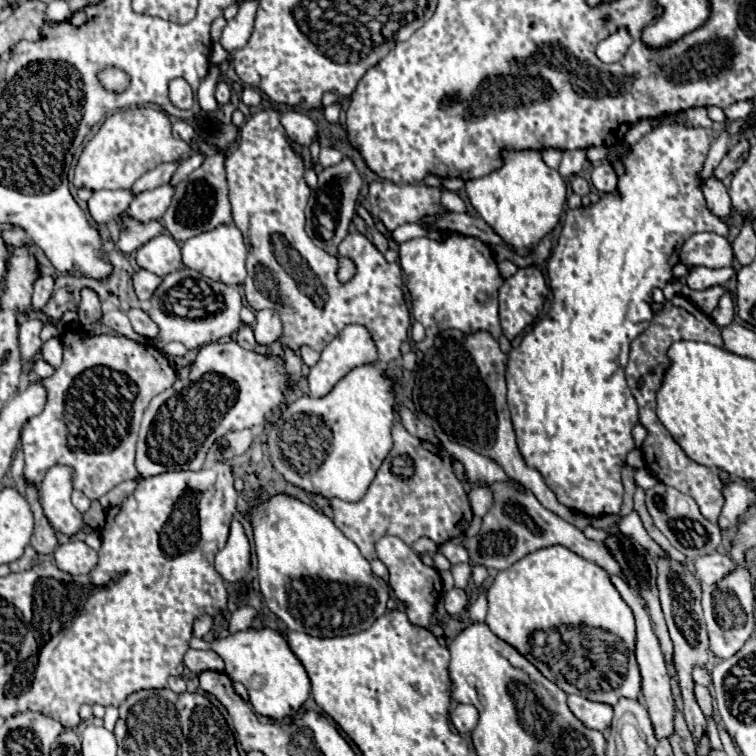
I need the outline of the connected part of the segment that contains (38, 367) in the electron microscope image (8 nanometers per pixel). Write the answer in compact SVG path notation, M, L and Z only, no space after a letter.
M38 356L38 358L34 360L34 372L36 372L40 378L50 378L50 376L56 372L56 368L54 368L52 364L48 364L42 356Z

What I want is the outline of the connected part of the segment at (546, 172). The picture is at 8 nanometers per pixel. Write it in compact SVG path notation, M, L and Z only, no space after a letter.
M536 150L504 152L504 166L500 170L468 180L464 190L478 216L520 256L528 256L558 226L566 202L564 178L548 168Z

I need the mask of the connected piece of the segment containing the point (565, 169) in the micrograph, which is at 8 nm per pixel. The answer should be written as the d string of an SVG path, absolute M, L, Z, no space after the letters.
M566 150L562 154L562 162L560 162L558 172L564 178L570 178L582 170L584 162L586 162L586 150Z

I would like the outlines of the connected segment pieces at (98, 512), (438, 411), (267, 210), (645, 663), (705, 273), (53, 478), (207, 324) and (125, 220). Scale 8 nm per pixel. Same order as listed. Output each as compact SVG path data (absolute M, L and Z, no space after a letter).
M98 500L92 502L90 510L84 514L84 520L86 520L86 524L88 524L90 528L94 528L94 530L102 530L102 528L104 528L104 508L100 506Z
M456 330L444 332L418 360L412 396L416 416L428 426L440 426L450 440L456 440L486 458L492 458L510 478L526 486L544 508L574 524L578 530L584 530L590 526L590 518L560 504L556 494L544 482L542 474L536 468L530 468L518 450L516 432L506 404L506 362L508 356L498 348L498 342L488 336L488 332L476 332L472 336Z
M270 108L256 112L240 128L238 148L230 152L226 158L226 180L228 180L228 198L232 204L232 218L250 250L246 258L248 276L244 280L246 300L254 310L272 308L280 312L284 324L282 344L288 344L296 352L302 344L308 344L310 348L322 352L324 346L338 332L344 330L344 326L360 324L366 326L368 332L372 334L372 340L378 348L378 360L382 364L390 364L390 362L400 364L402 358L400 344L406 340L410 326L410 314L402 296L402 284L404 284L402 268L396 262L394 264L386 262L386 258L376 250L376 246L352 226L348 236L340 242L338 252L356 262L356 276L344 286L338 282L336 258L324 252L322 248L318 248L304 230L304 208L312 190L304 180L304 162L296 156L296 152L288 144L286 132L280 124L280 114L276 110Z
M610 574L610 582L616 586L616 590L620 592L622 600L634 612L634 618L636 618L636 662L638 662L638 668L640 668L640 674L642 674L642 698L644 698L644 704L646 704L646 708L650 712L650 720L652 720L652 726L654 726L654 736L658 740L666 738L674 730L674 724L672 724L674 700L672 700L670 678L668 678L668 672L666 672L666 664L664 664L664 656L662 656L658 638L656 638L654 630L652 630L652 622L650 622L650 616L648 616L646 608L642 606L640 598L628 588L628 584L620 576L614 576L614 574Z
M694 266L686 278L686 284L692 290L704 290L710 286L724 286L734 274L736 274L736 270L732 266L724 266L724 268Z
M54 466L48 470L44 482L40 484L40 504L50 526L56 532L74 536L84 530L82 514L70 502L72 476L68 466Z
M190 268L176 270L168 276L164 276L160 288L154 292L150 300L152 308L148 314L152 320L160 326L160 334L156 338L156 344L162 346L166 342L178 340L182 342L188 350L200 348L208 342L216 342L222 336L232 336L242 320L240 320L240 308L242 308L242 298L236 288L208 280L206 276L200 276L198 272Z
M122 214L122 230L120 230L120 238L116 242L116 246L130 254L136 252L138 248L142 248L150 238L158 236L162 232L162 222L160 220L150 220L150 222L138 222L128 214Z

